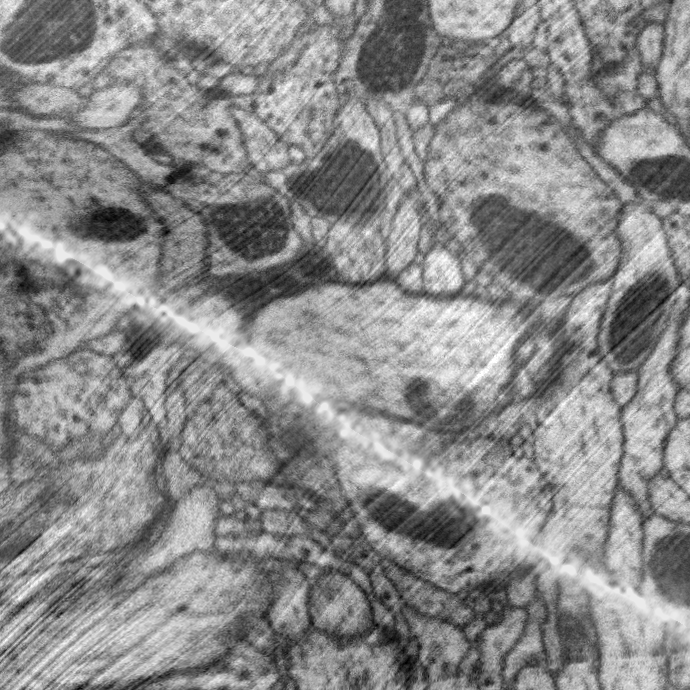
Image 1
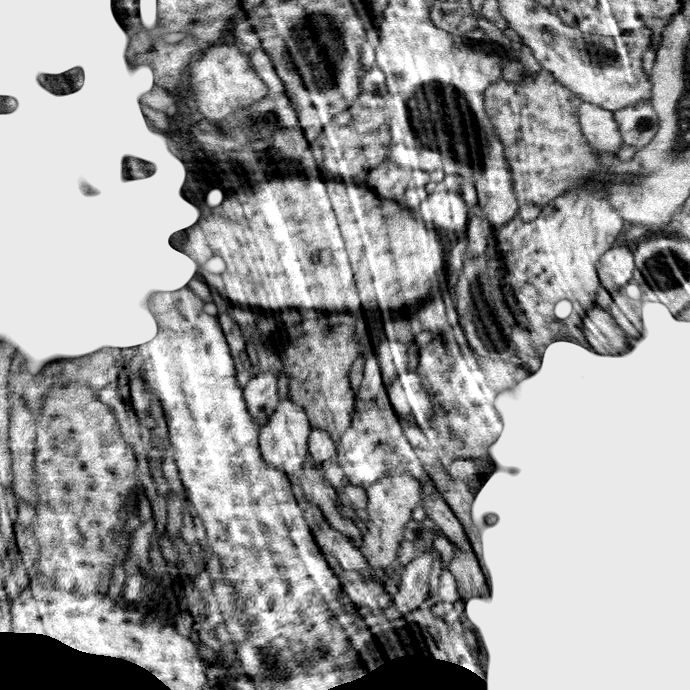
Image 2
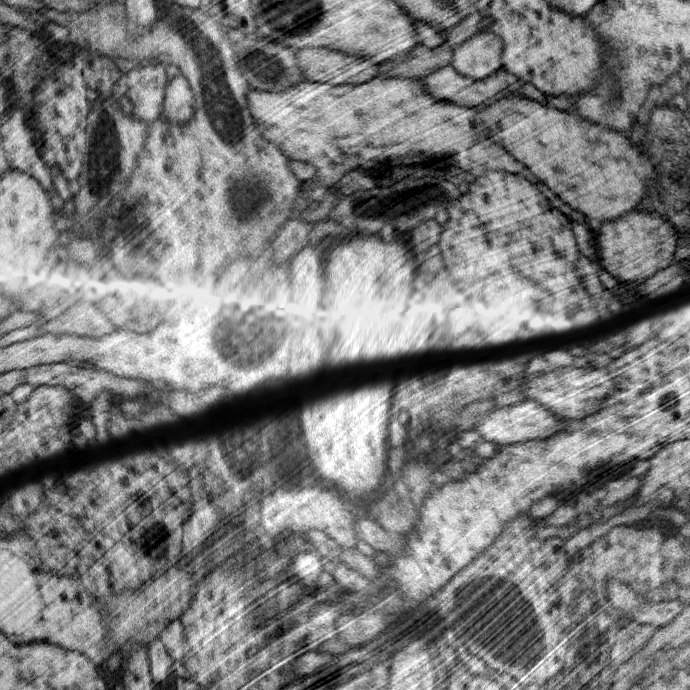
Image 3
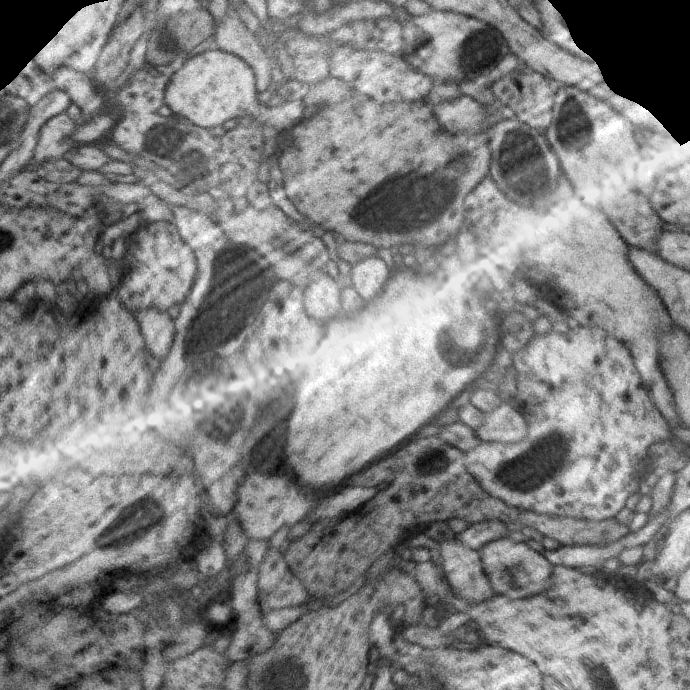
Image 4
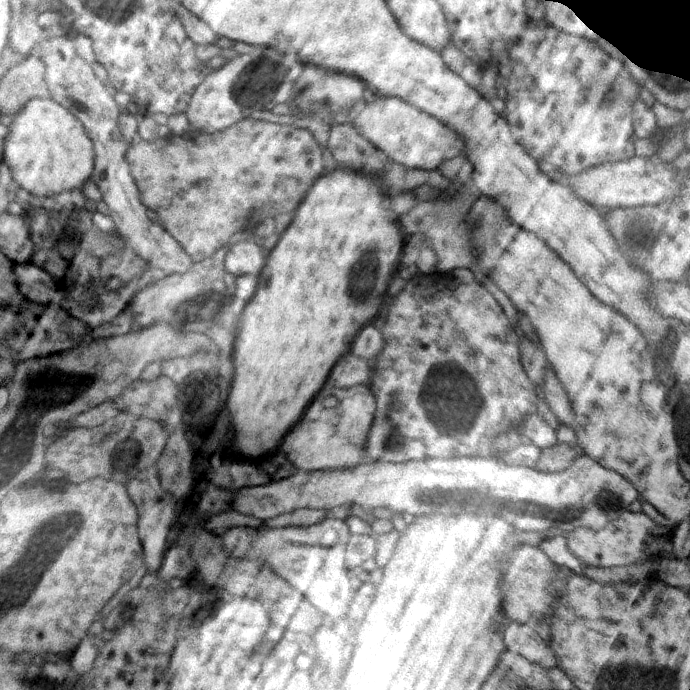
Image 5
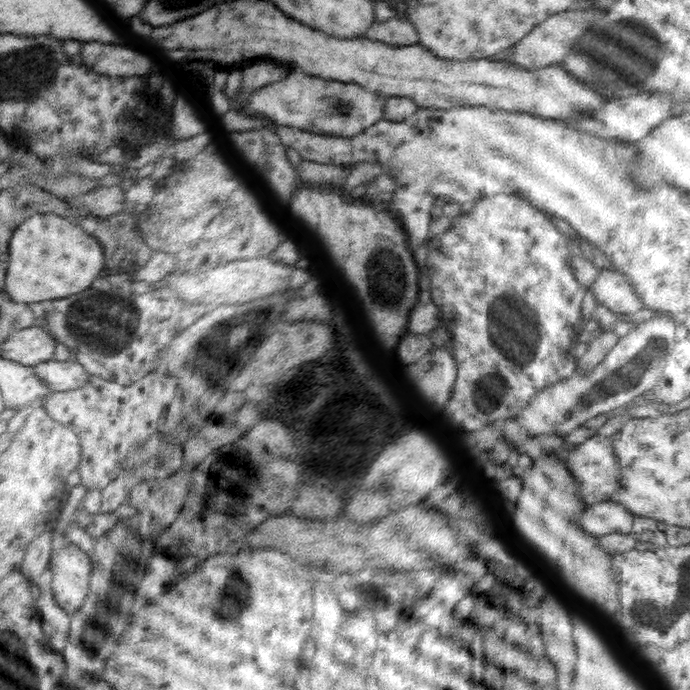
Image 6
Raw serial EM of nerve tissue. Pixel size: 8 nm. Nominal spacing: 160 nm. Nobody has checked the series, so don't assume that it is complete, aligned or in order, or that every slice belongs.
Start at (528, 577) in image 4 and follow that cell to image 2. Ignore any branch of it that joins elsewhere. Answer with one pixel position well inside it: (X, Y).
(286, 441)

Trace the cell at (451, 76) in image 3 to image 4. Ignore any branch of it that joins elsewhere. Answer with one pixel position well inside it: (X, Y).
(680, 289)

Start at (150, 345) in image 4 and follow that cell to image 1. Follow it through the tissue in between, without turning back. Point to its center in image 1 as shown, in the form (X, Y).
(269, 152)

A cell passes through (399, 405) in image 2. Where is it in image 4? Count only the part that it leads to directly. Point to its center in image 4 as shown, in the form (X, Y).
(509, 424)

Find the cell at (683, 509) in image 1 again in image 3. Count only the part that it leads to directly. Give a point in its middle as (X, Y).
(483, 53)

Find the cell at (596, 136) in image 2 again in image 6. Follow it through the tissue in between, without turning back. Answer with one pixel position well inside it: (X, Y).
(337, 107)

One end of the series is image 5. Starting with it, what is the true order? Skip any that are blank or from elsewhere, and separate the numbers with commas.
5, 6, 1, 4, 3, 2

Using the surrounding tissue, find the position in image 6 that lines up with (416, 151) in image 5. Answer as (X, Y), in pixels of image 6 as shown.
(362, 115)

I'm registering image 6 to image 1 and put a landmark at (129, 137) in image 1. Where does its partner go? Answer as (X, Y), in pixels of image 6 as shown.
(136, 594)

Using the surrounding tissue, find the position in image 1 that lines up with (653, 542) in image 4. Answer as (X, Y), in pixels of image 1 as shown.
(459, 636)

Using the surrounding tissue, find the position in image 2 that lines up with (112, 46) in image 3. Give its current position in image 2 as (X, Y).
(670, 76)

